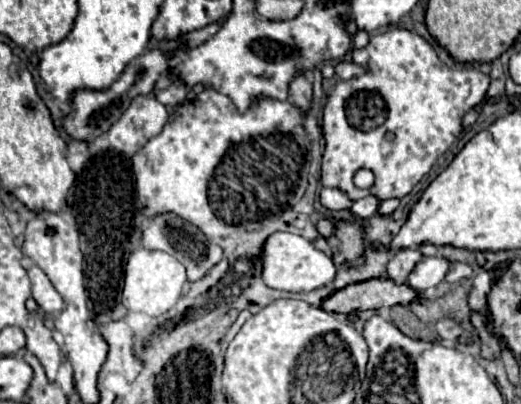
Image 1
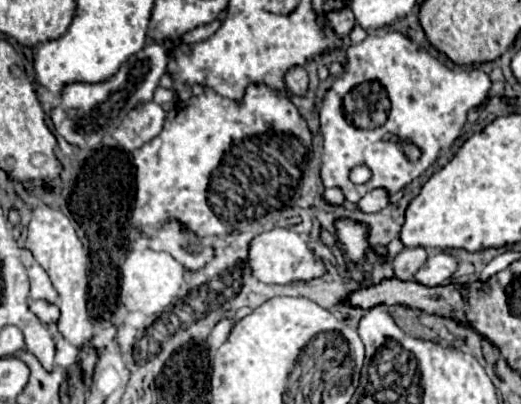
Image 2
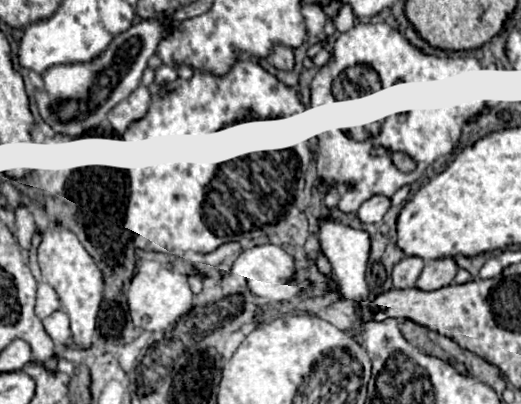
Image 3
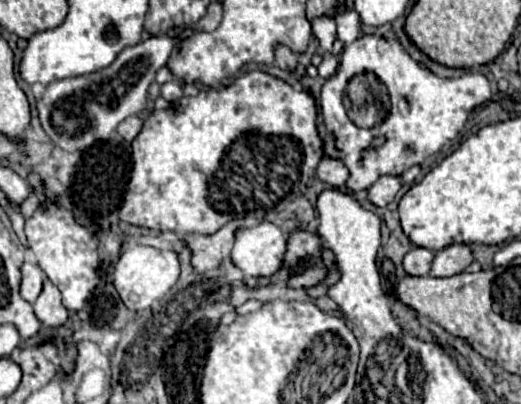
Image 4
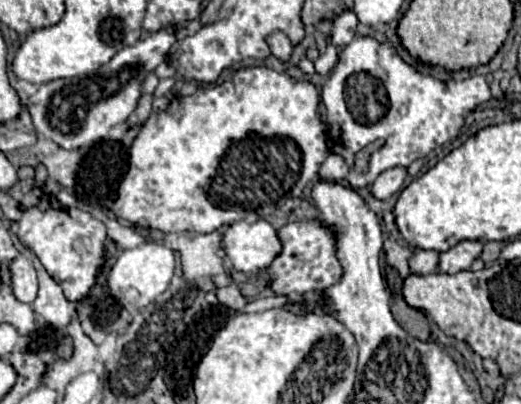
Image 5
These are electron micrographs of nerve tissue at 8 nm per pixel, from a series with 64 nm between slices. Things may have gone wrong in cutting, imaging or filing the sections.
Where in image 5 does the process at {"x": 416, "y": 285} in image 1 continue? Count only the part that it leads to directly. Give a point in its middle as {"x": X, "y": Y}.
{"x": 460, "y": 258}

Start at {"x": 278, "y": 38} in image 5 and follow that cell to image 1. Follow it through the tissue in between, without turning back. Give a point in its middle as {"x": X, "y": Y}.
{"x": 300, "y": 90}

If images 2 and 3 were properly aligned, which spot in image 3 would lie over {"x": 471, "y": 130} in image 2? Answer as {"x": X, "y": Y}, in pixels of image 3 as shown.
{"x": 465, "y": 143}

